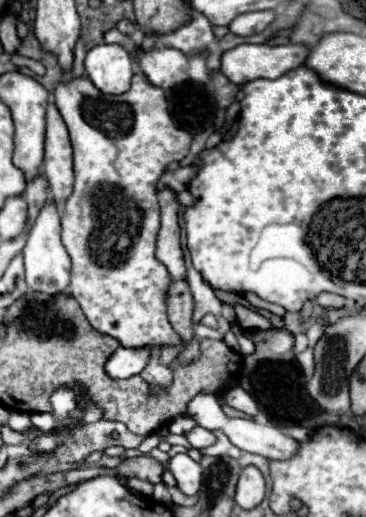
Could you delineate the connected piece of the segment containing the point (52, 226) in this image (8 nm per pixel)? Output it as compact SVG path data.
M48 200L38 218L34 220L34 226L28 234L26 246L24 246L24 266L26 266L26 282L32 290L36 292L46 292L46 294L60 294L64 288L70 284L70 256L60 242L60 212L58 204L54 200Z

